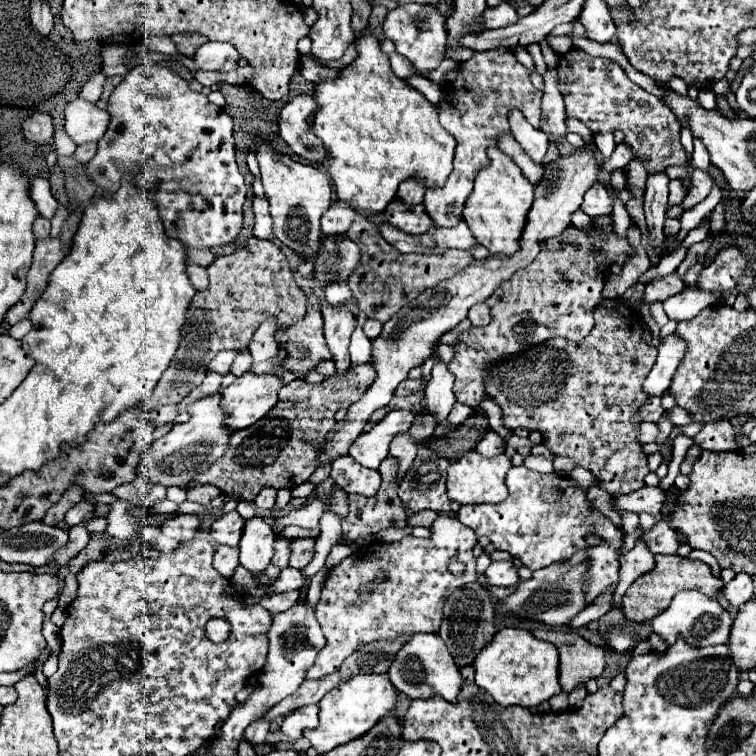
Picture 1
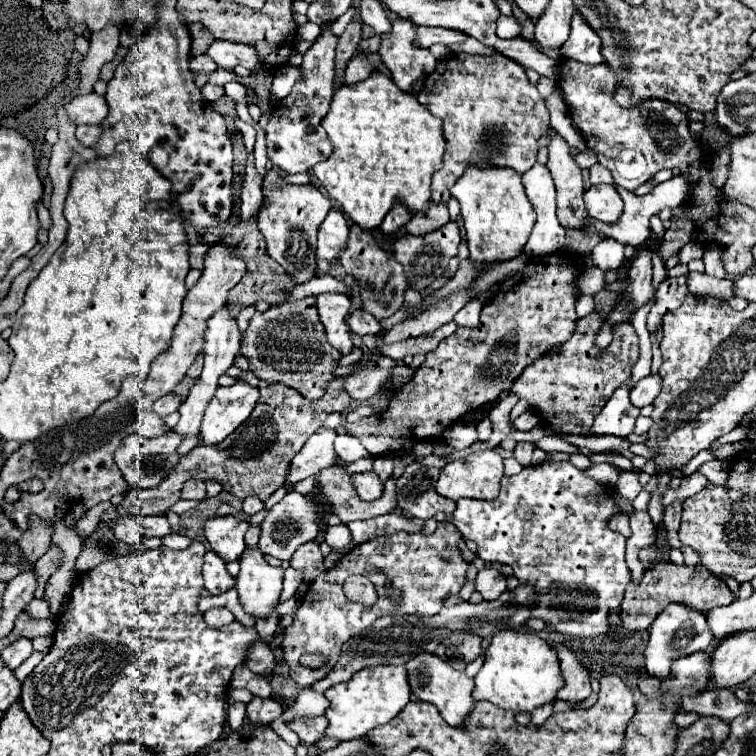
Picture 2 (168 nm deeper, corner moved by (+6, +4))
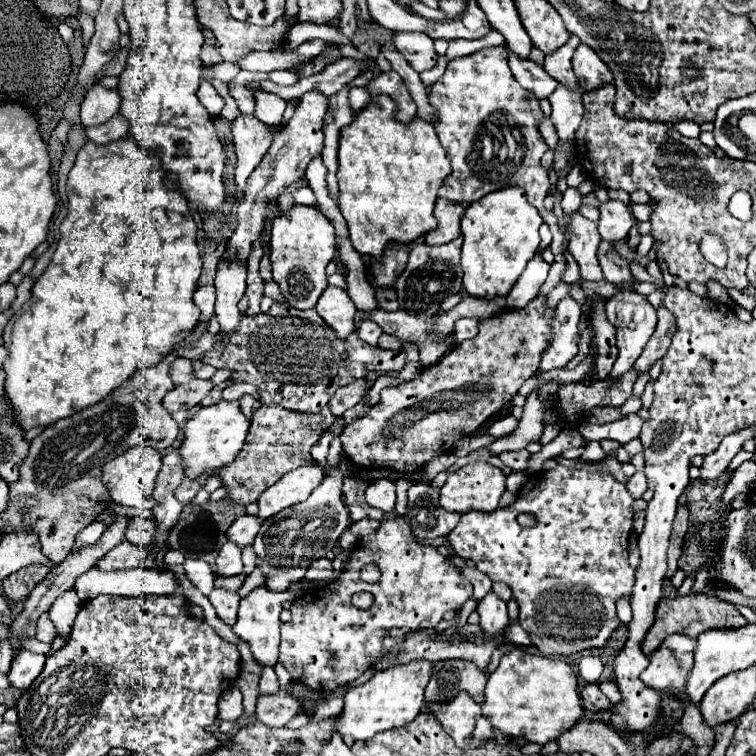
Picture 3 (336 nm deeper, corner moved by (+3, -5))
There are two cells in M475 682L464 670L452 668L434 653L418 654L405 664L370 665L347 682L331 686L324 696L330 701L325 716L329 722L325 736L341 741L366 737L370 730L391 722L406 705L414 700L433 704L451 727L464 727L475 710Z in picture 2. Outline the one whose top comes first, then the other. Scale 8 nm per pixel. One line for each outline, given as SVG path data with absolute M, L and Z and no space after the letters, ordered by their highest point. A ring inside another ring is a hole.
M434 653L418 654L405 662L408 670L408 681L414 700L433 704L451 727L464 727L475 710L475 682L468 677L464 670L452 668L447 661L438 658Z
M405 664L367 666L357 674L353 674L347 682L331 686L324 696L330 701L325 713L329 722L325 736L341 741L366 737L370 730L391 722L392 718L400 714L401 710L413 700Z

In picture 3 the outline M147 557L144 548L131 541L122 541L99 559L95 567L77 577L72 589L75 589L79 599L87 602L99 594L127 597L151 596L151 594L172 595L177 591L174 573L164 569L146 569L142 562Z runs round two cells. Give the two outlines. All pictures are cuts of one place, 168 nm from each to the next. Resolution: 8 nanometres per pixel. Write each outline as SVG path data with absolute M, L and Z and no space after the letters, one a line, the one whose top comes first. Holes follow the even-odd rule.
M124 540L107 552L103 558L99 559L96 567L102 571L135 569L142 566L142 562L146 557L147 554L144 548L131 543L131 541Z
M95 566L86 573L79 575L72 589L75 589L79 599L83 602L95 599L98 594L139 597L151 596L151 594L172 595L172 593L177 591L174 573L171 570L146 569L142 566L135 569L114 569L112 571L102 571Z

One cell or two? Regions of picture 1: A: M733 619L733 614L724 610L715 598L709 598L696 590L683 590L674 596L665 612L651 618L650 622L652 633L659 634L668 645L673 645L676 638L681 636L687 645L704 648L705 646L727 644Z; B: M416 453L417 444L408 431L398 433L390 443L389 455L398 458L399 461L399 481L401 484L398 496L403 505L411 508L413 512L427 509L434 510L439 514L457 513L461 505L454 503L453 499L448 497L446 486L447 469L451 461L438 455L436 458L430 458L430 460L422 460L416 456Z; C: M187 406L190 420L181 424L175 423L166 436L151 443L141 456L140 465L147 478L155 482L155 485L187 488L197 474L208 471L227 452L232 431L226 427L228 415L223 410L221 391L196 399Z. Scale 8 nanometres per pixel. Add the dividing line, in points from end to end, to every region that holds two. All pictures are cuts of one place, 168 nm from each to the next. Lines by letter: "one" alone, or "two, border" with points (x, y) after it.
A: one
B: two, border (416, 456), (408, 469), (401, 481)
C: one

